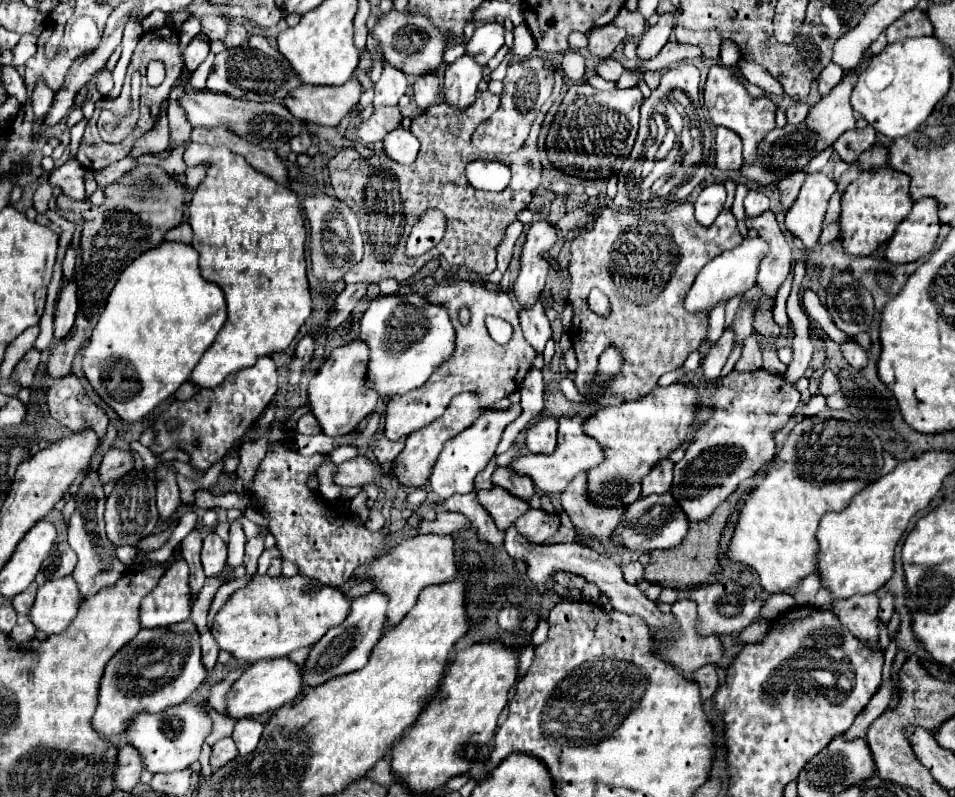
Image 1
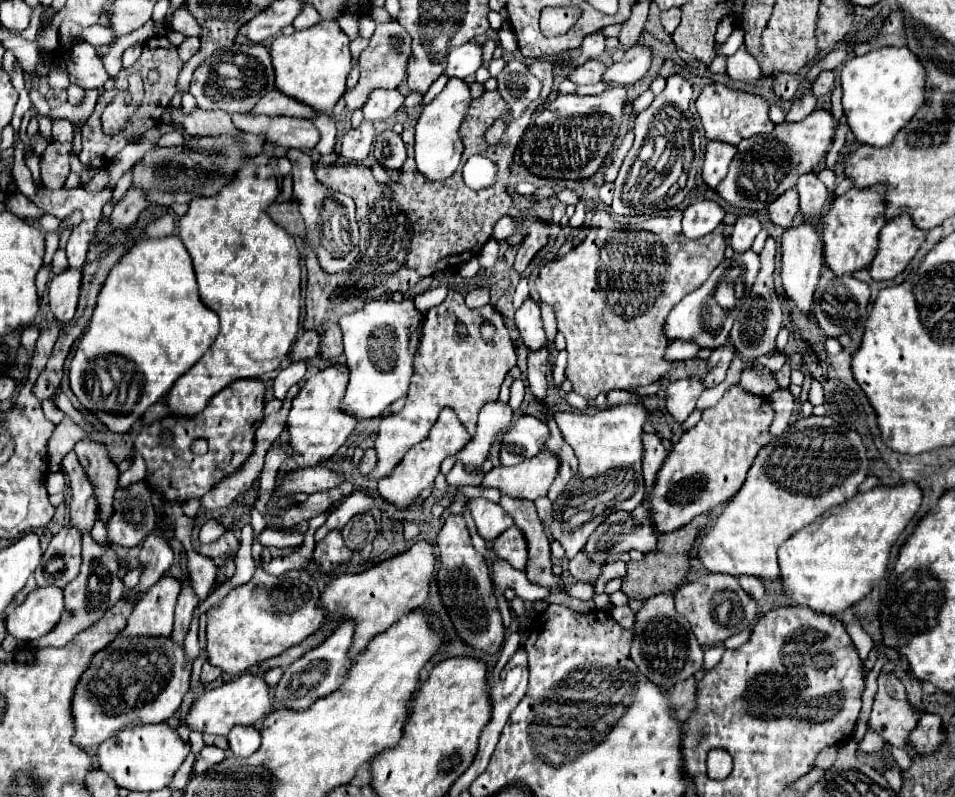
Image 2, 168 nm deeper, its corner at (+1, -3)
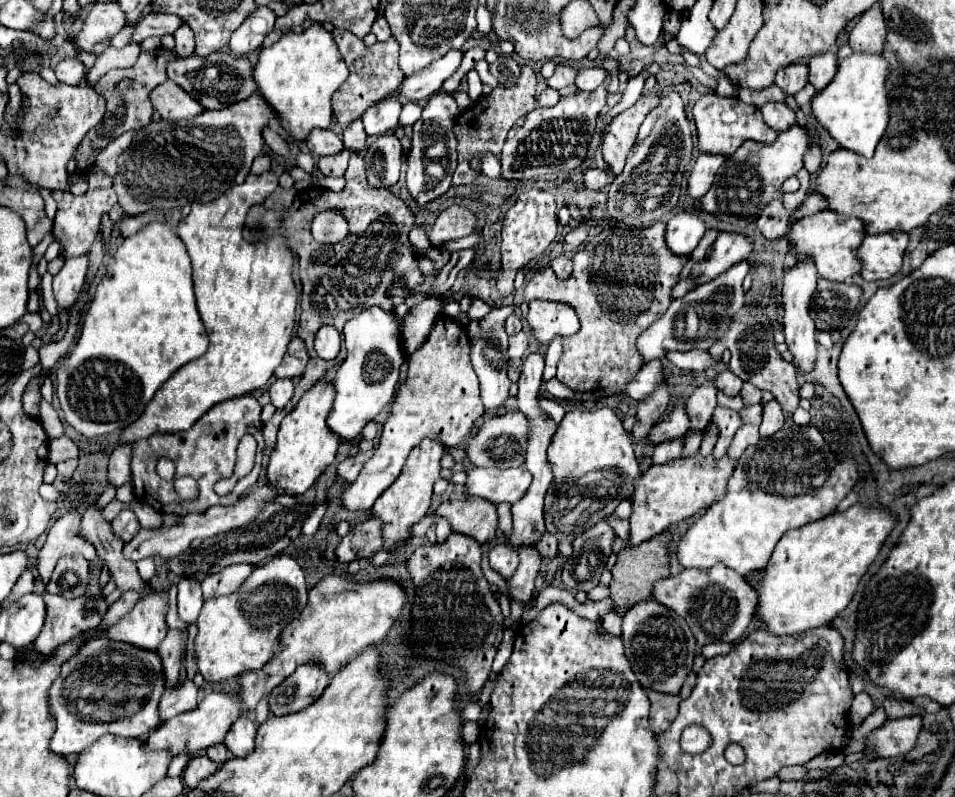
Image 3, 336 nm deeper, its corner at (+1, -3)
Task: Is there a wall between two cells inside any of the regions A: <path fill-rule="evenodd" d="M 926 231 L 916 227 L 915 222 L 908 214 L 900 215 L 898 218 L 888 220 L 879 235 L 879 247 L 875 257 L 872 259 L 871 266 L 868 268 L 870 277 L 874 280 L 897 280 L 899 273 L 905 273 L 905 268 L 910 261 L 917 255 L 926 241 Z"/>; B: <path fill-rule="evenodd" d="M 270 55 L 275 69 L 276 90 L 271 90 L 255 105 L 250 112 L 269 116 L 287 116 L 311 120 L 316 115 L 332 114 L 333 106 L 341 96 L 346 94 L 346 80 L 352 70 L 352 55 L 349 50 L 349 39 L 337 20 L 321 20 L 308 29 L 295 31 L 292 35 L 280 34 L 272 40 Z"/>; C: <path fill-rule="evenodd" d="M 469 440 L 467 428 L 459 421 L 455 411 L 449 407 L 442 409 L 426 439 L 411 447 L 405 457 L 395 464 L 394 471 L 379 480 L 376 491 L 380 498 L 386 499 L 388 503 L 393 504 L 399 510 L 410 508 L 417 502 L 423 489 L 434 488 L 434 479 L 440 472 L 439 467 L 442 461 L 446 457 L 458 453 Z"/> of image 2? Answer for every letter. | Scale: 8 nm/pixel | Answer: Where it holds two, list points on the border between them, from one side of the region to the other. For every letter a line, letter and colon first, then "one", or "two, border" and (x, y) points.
A: one
B: two, border (276, 90), (278, 89), (301, 100), (312, 106), (319, 113)
C: one

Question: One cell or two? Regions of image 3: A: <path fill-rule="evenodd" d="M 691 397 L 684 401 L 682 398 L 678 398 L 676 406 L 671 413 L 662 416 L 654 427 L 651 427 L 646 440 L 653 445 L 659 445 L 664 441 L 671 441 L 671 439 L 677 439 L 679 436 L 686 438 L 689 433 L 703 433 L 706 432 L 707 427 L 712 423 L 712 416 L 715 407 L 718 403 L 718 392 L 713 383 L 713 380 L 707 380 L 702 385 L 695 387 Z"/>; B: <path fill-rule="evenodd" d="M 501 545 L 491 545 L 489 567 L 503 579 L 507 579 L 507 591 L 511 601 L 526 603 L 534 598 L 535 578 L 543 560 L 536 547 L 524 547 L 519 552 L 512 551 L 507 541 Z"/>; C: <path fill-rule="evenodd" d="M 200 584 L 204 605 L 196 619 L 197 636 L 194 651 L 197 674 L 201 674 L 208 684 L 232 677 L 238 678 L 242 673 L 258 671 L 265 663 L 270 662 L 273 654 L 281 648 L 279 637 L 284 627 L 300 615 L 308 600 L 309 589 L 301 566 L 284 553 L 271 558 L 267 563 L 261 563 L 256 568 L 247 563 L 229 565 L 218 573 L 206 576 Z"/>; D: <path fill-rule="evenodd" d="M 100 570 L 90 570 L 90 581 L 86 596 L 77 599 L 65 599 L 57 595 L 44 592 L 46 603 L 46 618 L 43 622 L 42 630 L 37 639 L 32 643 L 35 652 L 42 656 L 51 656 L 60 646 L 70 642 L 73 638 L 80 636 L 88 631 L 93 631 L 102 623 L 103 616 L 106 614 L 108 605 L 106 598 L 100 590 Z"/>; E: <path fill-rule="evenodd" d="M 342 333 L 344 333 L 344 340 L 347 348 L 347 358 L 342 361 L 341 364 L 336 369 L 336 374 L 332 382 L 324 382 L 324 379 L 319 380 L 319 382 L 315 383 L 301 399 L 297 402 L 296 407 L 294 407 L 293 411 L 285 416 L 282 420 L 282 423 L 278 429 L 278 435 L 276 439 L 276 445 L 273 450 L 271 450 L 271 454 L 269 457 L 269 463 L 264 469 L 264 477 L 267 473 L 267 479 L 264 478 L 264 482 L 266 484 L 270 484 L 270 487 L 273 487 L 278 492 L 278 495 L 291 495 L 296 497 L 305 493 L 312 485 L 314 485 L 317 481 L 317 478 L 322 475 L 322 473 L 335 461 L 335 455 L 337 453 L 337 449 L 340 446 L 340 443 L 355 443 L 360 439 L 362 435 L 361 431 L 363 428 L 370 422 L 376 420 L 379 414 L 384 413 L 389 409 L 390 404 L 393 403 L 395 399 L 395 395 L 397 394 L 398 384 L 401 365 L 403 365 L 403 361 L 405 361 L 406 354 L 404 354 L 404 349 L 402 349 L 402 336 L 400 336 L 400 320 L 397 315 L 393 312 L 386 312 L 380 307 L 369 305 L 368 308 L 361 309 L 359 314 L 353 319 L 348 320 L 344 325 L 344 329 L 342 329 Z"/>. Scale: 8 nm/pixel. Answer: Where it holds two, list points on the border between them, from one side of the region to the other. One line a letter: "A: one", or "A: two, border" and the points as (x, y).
A: two, border (685, 401), (684, 410), (687, 417), (687, 426), (683, 435)
B: two, border (518, 552), (518, 565), (508, 580)
C: two, border (256, 568), (246, 577), (237, 590), (204, 600)
D: one
E: two, border (332, 381), (334, 398), (325, 421), (326, 426), (340, 442)

